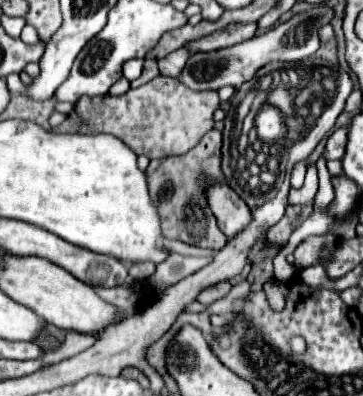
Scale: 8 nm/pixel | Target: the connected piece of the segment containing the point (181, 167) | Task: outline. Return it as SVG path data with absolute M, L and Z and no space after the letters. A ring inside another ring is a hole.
M212 130L204 134L202 142L194 146L184 156L168 156L160 160L150 160L146 168L148 188L152 202L158 206L162 218L162 232L170 240L182 240L186 244L194 244L200 248L220 250L228 240L222 230L216 226L216 218L206 202L206 184L204 182L218 182L226 180L220 170L220 146L222 134L220 130Z

